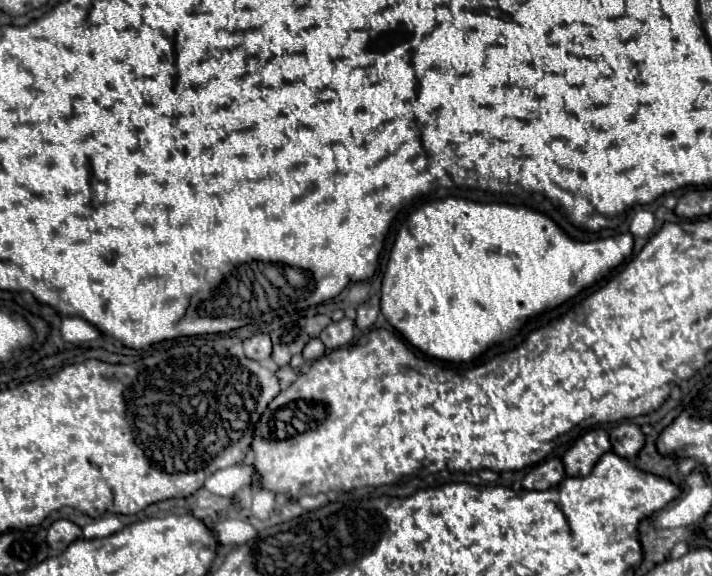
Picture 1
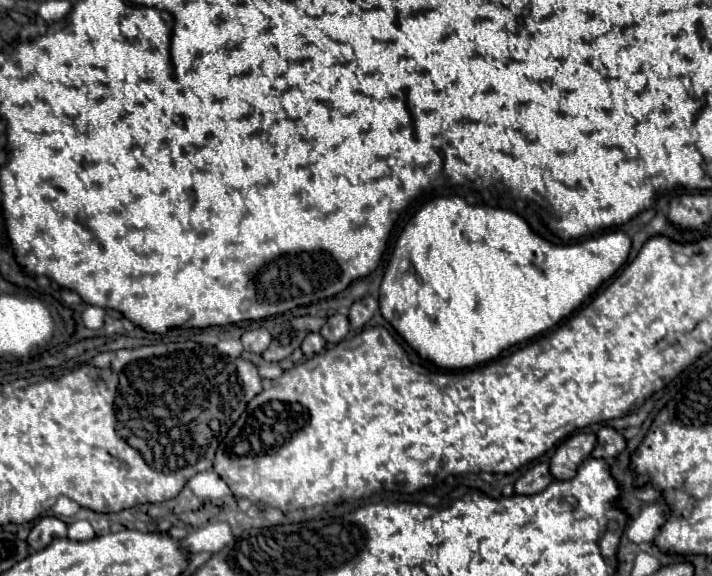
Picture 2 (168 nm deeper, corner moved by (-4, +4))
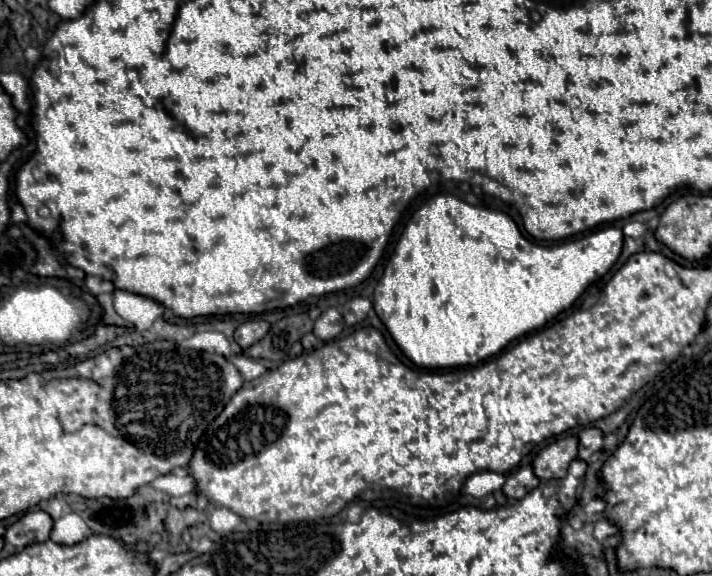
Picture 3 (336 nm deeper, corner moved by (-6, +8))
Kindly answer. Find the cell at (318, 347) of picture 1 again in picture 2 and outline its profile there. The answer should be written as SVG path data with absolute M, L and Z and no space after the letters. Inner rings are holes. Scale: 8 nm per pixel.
M312 332L311 335L307 335L301 344L301 349L306 358L311 358L315 354L320 353L325 347L325 340L322 338L319 332Z

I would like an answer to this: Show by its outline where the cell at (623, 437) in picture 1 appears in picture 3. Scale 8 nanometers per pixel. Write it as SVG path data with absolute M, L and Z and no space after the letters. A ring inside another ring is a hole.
M598 428L580 430L578 440L580 440L580 446L578 446L578 458L580 460L588 460L588 456L602 450L602 446L604 446L604 434Z

